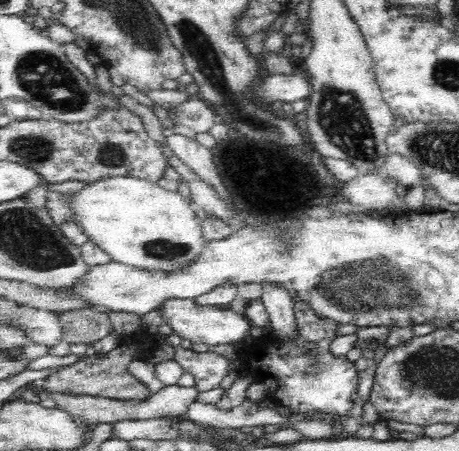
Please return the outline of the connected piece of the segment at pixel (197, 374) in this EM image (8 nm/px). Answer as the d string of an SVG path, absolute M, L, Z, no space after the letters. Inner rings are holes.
M178 346L172 360L178 363L185 373L194 376L195 388L199 392L219 387L222 379L231 371L230 361L212 351L195 353L193 349Z

